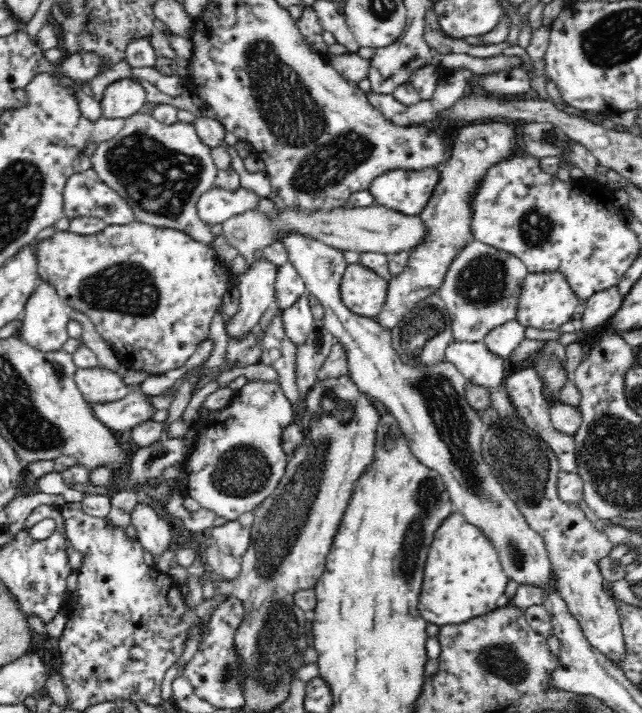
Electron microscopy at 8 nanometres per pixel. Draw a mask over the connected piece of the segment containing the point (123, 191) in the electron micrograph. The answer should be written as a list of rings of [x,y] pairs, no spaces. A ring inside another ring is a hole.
[[[140,109],[126,116],[124,128],[116,136],[99,143],[91,160],[99,179],[122,196],[132,207],[136,219],[160,228],[180,229],[196,240],[212,244],[212,233],[198,214],[197,202],[204,192],[215,187],[219,171],[212,158],[212,146],[202,140],[193,122],[177,119],[172,124],[164,124],[156,120],[150,110],[146,113]]]

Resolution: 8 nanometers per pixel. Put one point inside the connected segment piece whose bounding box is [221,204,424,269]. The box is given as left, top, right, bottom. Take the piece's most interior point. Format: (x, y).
(375, 228)

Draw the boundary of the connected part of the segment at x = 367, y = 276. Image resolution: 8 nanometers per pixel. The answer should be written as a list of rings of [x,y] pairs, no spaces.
[[[361,263],[349,264],[341,280],[344,304],[352,312],[371,319],[382,310],[387,290],[388,282]]]

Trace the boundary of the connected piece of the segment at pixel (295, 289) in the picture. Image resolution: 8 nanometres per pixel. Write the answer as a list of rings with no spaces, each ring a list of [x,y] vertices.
[[[290,261],[279,265],[275,289],[275,306],[282,309],[292,306],[307,290],[304,279]]]

